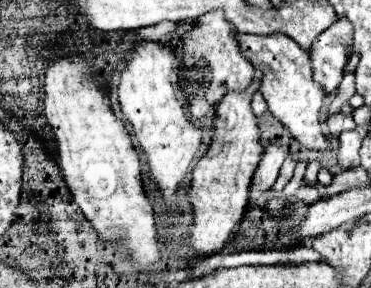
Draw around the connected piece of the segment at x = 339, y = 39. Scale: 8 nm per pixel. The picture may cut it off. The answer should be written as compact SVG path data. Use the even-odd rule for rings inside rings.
M339 19L333 23L333 27L325 29L317 43L313 43L309 51L309 59L313 63L313 79L325 87L325 93L331 95L341 79L343 79L343 67L347 63L347 47L353 41L353 27L347 19Z

